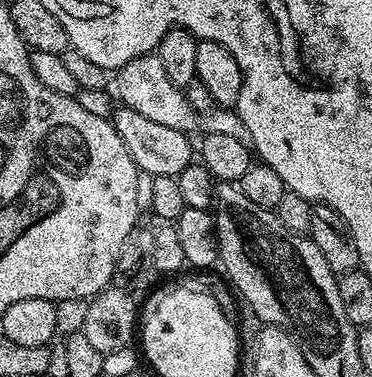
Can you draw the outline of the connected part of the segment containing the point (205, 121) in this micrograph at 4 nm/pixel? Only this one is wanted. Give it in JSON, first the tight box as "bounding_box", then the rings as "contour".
{"bounding_box":[118,52,251,147],"contour":[[[154,52],[144,54],[140,58],[135,58],[130,64],[126,64],[119,70],[118,78],[120,78],[121,98],[119,101],[134,111],[140,112],[147,119],[177,129],[178,132],[189,136],[196,136],[196,133],[200,136],[206,134],[234,136],[234,140],[239,140],[243,146],[251,147],[250,131],[246,128],[246,124],[242,124],[235,109],[217,108],[200,114],[189,104],[187,93],[176,86],[174,80],[170,80],[170,76],[166,76],[166,68],[162,68],[162,60]]]}

